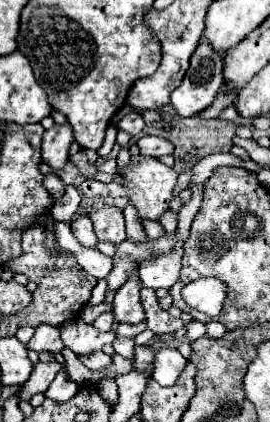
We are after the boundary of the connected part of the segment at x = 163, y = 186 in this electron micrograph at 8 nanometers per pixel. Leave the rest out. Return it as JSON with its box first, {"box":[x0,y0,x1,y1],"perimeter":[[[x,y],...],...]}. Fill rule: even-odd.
{"box":[82,155,176,221],"perimeter":[[[136,155],[130,157],[130,163],[126,169],[122,169],[122,173],[116,173],[112,183],[102,183],[95,179],[86,179],[82,181],[82,193],[86,197],[126,197],[128,201],[134,203],[134,207],[138,209],[138,215],[142,219],[152,219],[156,221],[164,211],[168,211],[168,205],[172,201],[172,189],[176,185],[176,171],[172,167],[162,165],[158,159],[154,157],[146,157],[146,155]]]}

